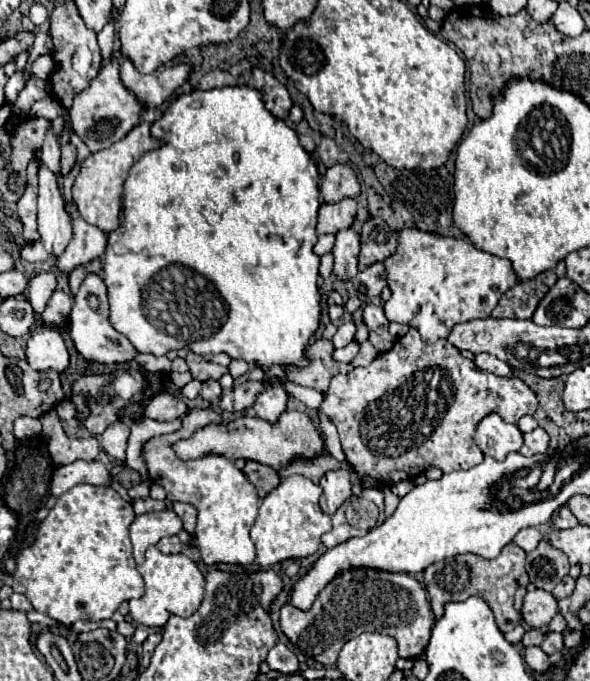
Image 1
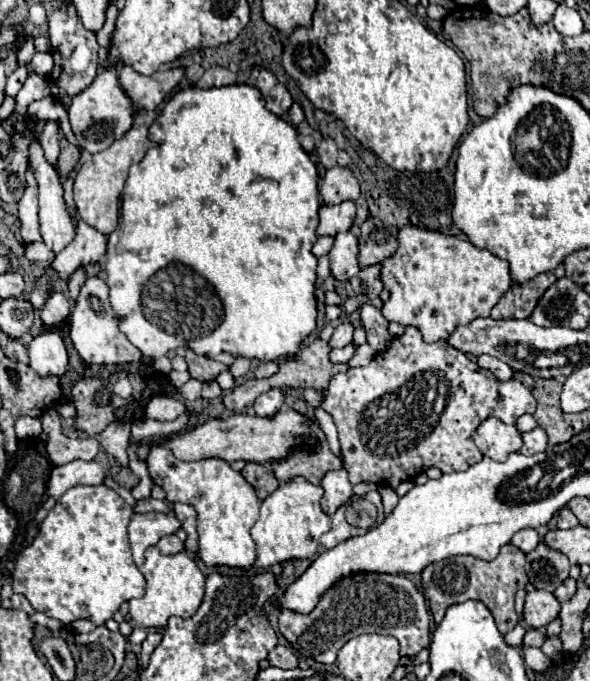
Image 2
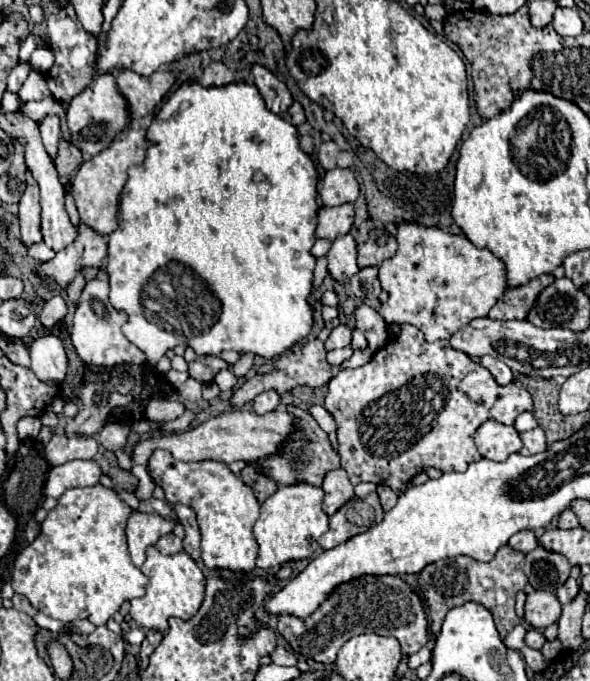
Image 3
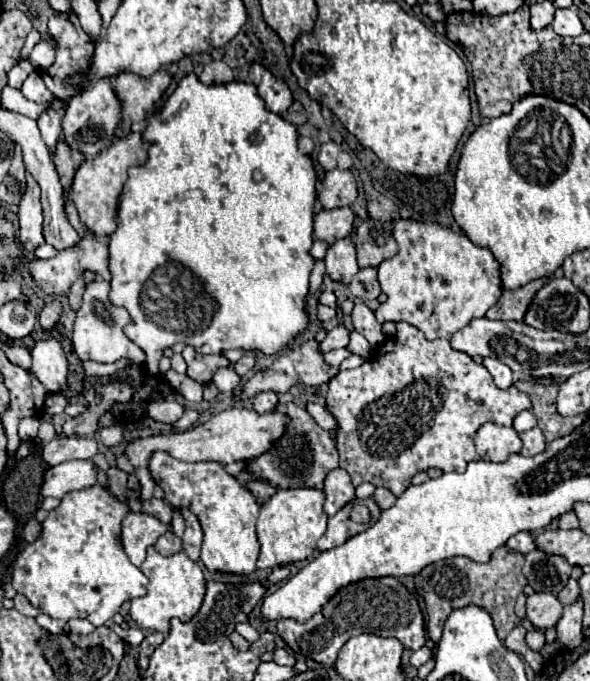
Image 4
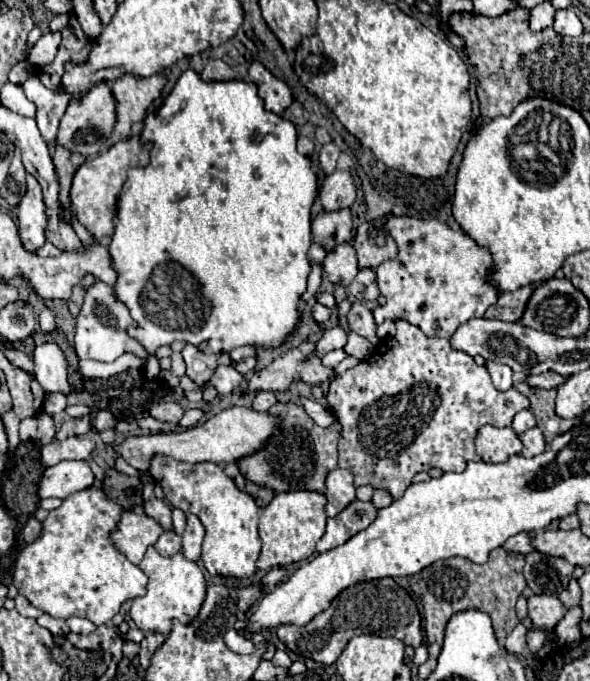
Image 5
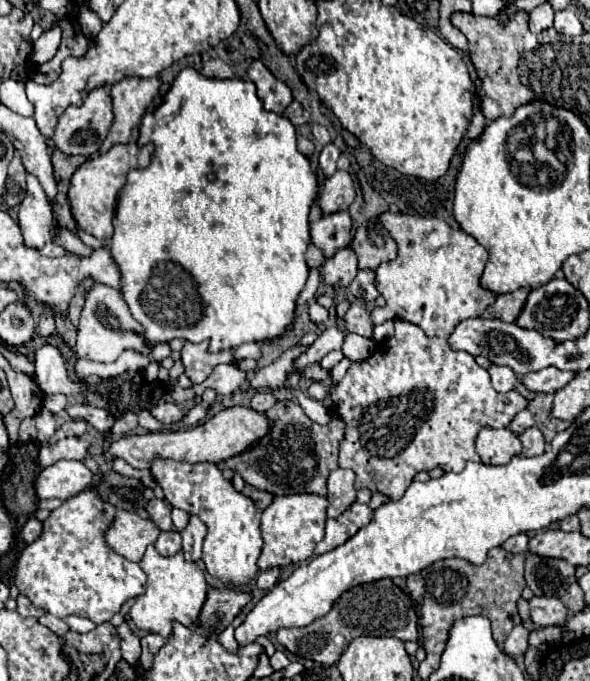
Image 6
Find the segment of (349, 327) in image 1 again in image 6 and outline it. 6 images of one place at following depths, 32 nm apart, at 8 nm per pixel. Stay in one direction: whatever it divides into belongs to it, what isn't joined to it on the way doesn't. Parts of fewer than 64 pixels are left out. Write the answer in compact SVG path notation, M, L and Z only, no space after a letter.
M326 328L320 338L316 338L316 342L308 348L308 352L304 352L304 356L300 356L300 360L296 360L296 368L302 370L306 368L310 362L318 362L322 360L328 352L332 350L340 350L344 344L344 332L338 328Z

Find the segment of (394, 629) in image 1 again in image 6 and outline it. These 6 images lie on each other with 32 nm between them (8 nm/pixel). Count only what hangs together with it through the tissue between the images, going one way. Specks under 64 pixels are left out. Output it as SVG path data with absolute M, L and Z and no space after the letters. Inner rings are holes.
M390 578L376 580L370 584L360 584L344 592L334 606L330 608L328 614L316 618L312 624L304 628L280 628L276 632L278 642L304 658L310 658L320 664L334 664L338 662L340 654L346 650L346 644L358 636L394 636L402 642L418 642L420 632L418 632L418 614L414 608L412 598L398 588ZM336 636L344 638L344 644L338 646L334 642Z

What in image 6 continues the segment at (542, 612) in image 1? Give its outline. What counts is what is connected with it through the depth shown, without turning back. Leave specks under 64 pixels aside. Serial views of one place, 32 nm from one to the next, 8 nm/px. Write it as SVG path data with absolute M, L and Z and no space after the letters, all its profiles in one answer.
M534 596L530 600L530 618L536 626L548 628L548 626L558 626L566 620L568 608L560 602L560 598L554 596Z

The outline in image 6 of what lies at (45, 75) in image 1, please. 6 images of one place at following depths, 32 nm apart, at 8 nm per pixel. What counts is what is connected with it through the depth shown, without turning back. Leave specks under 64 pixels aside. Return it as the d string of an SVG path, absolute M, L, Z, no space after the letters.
M50 28L34 42L32 52L30 52L30 62L34 62L34 64L50 62L56 54L58 46L60 46L60 28Z

